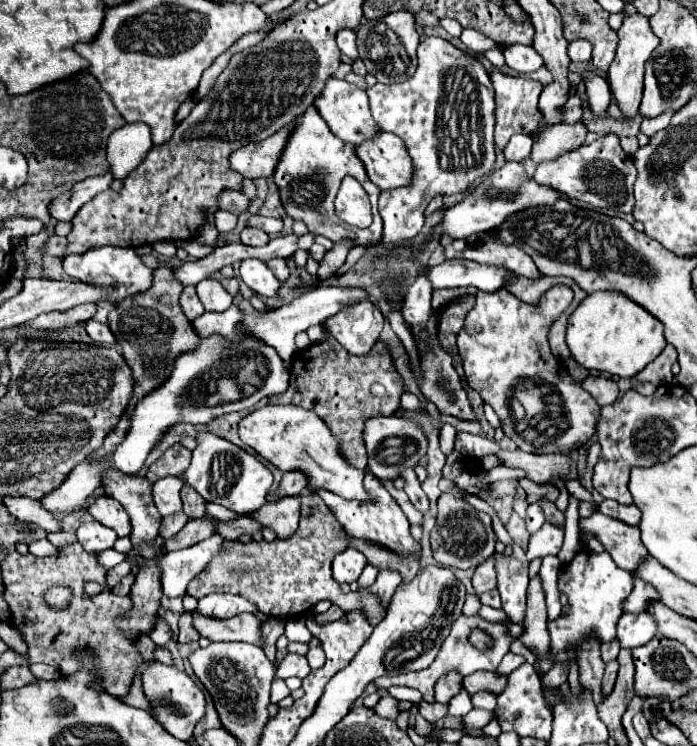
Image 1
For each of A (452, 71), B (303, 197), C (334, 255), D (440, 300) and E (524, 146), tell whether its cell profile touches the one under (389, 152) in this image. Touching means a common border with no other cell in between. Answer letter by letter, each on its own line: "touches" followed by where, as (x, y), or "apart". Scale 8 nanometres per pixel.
A: touches (407, 154)
B: touches (365, 169)
C: apart
D: apart
E: apart

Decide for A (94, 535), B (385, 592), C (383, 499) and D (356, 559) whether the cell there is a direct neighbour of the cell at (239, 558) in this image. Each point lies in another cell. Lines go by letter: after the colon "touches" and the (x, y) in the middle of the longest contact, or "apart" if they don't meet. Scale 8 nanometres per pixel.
A: apart
B: touches (373, 595)
C: touches (331, 511)
D: touches (331, 563)

